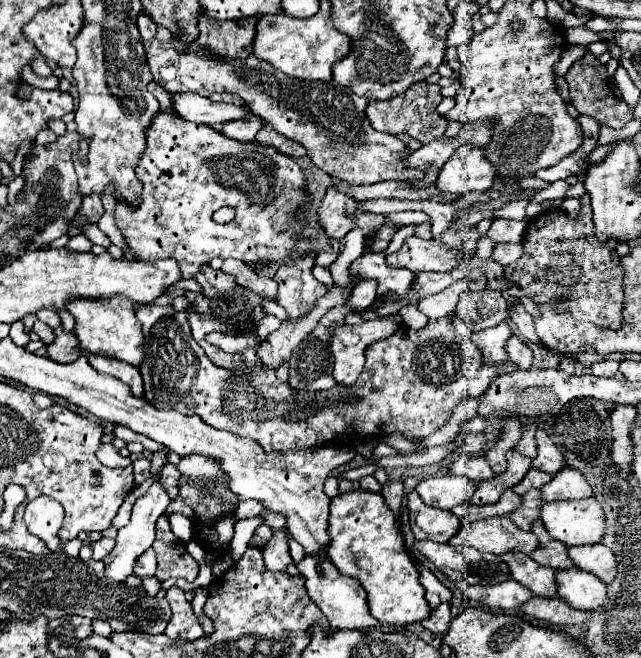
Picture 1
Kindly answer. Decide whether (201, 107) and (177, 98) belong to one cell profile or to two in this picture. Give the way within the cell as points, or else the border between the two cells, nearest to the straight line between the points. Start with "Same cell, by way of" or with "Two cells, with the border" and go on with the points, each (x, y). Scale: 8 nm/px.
Same cell, by way of (189, 102)

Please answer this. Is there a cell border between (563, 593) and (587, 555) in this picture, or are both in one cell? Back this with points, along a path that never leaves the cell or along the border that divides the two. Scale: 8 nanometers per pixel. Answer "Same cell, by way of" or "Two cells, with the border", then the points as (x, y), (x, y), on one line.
Two cells, with the border (573, 566), (593, 573), (598, 579), (607, 584)

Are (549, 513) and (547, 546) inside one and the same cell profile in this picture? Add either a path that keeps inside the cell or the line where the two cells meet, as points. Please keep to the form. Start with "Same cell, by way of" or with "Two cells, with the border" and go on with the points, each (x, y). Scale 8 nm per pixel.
Two cells, with the border (539, 518), (544, 524), (545, 530), (554, 539), (561, 541), (567, 547)

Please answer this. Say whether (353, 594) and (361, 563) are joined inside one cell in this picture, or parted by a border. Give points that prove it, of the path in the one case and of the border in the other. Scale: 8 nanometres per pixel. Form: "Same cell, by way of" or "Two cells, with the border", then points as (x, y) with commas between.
Two cells, with the border (324, 553), (340, 575), (355, 579), (355, 582), (364, 588), (364, 591), (367, 593), (370, 613), (380, 623), (397, 625), (400, 629)

